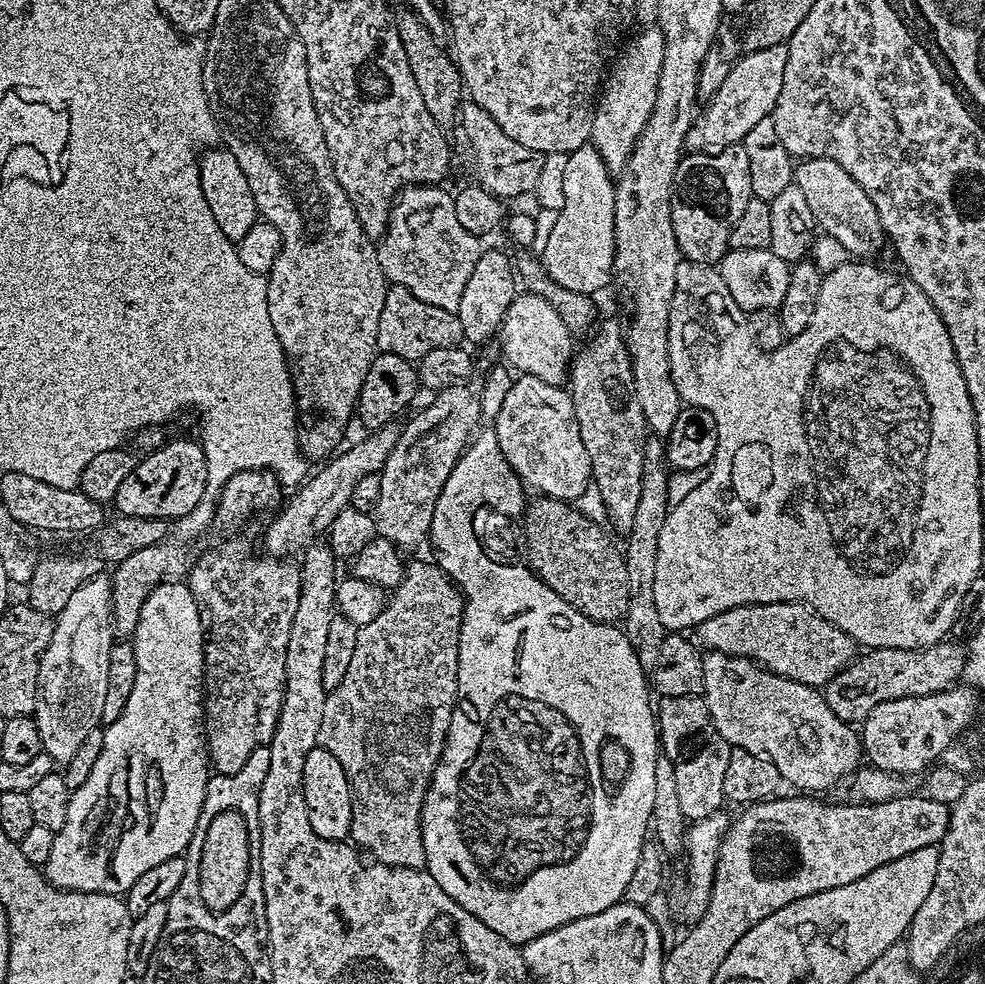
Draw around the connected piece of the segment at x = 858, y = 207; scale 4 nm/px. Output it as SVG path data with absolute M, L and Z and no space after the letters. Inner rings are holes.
M826 158L801 159L794 168L794 182L805 195L810 210L814 210L819 231L830 238L838 238L853 257L872 258L883 244L885 247L884 226L874 202L870 202L870 194L866 194L838 162Z

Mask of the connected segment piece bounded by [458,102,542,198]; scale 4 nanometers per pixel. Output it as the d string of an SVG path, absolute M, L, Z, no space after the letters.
M471 102L461 103L458 109L458 128L464 131L464 136L476 155L476 164L480 169L477 170L475 179L481 188L497 198L528 196L533 191L538 182L541 157L526 146L518 146L518 142L508 137L502 131L502 126L498 126L498 122L494 122L494 118L486 114L486 110Z

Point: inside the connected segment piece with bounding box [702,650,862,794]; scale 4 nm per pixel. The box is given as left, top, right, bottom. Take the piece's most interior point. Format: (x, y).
(788, 722)

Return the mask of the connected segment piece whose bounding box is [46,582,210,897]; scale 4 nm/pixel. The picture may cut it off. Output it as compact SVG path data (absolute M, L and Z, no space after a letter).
M165 582L152 589L152 593L142 606L140 621L130 643L134 646L134 658L138 658L138 675L134 678L134 691L126 701L126 710L122 710L118 722L104 728L102 754L98 754L98 763L95 764L90 778L86 778L86 782L82 782L82 786L78 786L72 792L68 803L66 826L62 826L62 830L55 833L54 850L50 850L50 858L46 865L46 875L53 886L64 888L67 892L97 892L123 897L130 890L130 886L134 886L134 882L138 882L138 878L146 874L146 870L158 866L158 862L166 862L166 858L181 855L187 849L203 808L203 798L210 777L208 745L204 731L204 627L200 621L200 611L194 602L194 594L187 583Z

